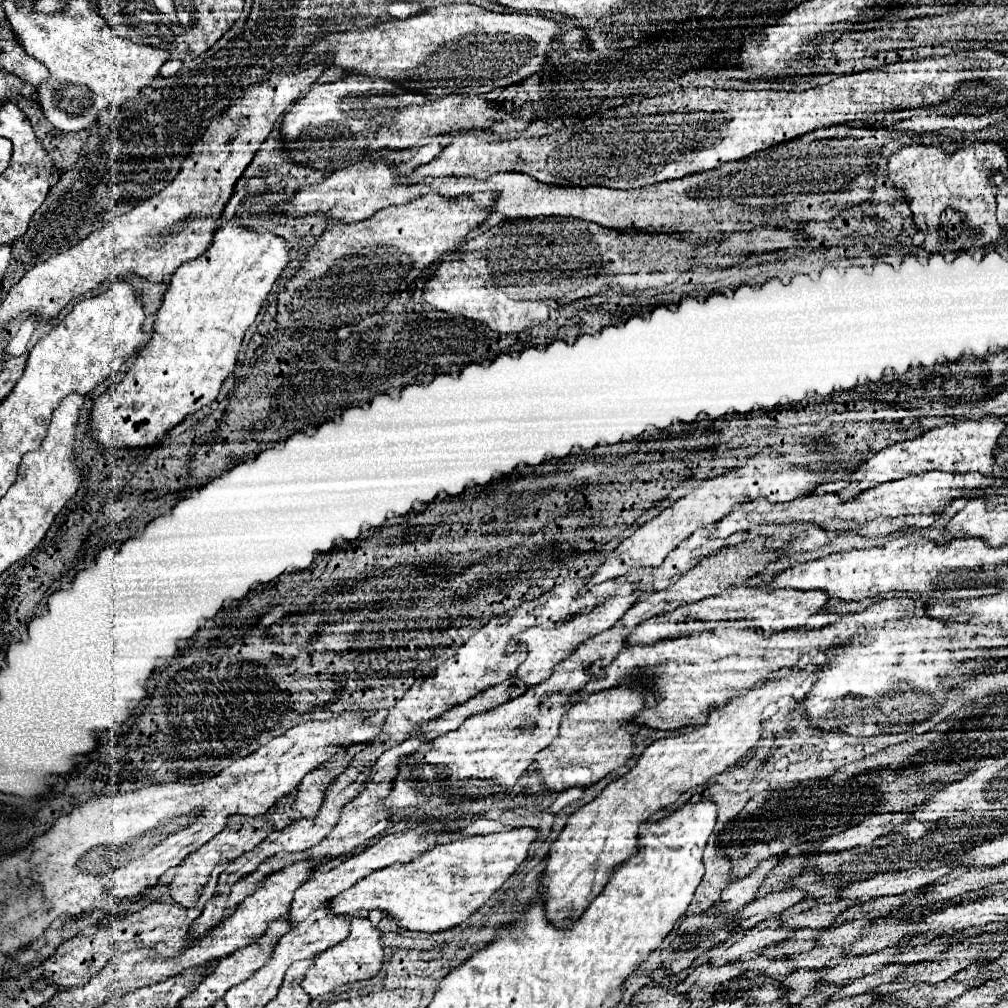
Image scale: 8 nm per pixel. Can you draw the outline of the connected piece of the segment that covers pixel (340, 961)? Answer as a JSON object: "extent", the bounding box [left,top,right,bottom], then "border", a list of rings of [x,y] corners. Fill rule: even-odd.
{"extent":[301,918,383,998],"border":[[[353,918],[349,938],[343,940],[339,946],[333,946],[331,950],[325,950],[319,956],[315,956],[315,966],[309,968],[309,972],[307,972],[301,986],[311,998],[317,998],[317,996],[333,992],[335,988],[339,988],[343,984],[371,980],[371,978],[375,978],[379,974],[381,966],[383,966],[381,932],[377,928],[373,928],[369,920]]]}

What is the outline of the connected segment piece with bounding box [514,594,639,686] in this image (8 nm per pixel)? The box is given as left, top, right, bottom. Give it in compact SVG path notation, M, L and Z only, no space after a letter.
M629 594L625 598L621 596L611 596L607 598L603 604L599 604L597 608L593 608L593 612L589 614L581 614L581 616L575 616L567 622L559 622L559 626L551 629L542 629L539 627L533 627L522 631L514 636L515 642L523 642L527 647L527 658L525 662L519 666L517 670L517 676L519 680L525 684L525 686L537 686L539 682L547 680L553 672L553 668L563 662L567 656L571 656L575 652L575 648L579 644L583 644L587 638L593 638L597 636L599 632L607 630L609 626L613 626L623 614L627 608L633 606L633 602L637 600L639 594Z

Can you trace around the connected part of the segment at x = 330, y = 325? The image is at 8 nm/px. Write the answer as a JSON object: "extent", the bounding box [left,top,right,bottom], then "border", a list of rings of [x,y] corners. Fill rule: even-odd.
{"extent":[277,190,497,330],"border":[[[491,190],[461,196],[461,198],[437,198],[439,194],[427,194],[405,206],[385,208],[371,218],[355,224],[333,224],[305,250],[301,268],[293,276],[293,284],[287,284],[285,298],[277,298],[277,324],[279,328],[313,328],[313,330],[337,330],[339,326],[353,326],[359,320],[377,314],[373,302],[385,294],[403,292],[421,270],[433,262],[439,262],[443,254],[455,250],[465,236],[481,226],[489,218],[489,208],[497,200]]]}

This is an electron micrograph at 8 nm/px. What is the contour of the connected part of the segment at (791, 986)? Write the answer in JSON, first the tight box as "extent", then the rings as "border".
{"extent":[783,970,823,1004],"border":[[[797,970],[783,984],[787,986],[787,992],[783,994],[783,998],[791,1004],[799,1004],[813,992],[813,988],[823,984],[821,970]]]}

